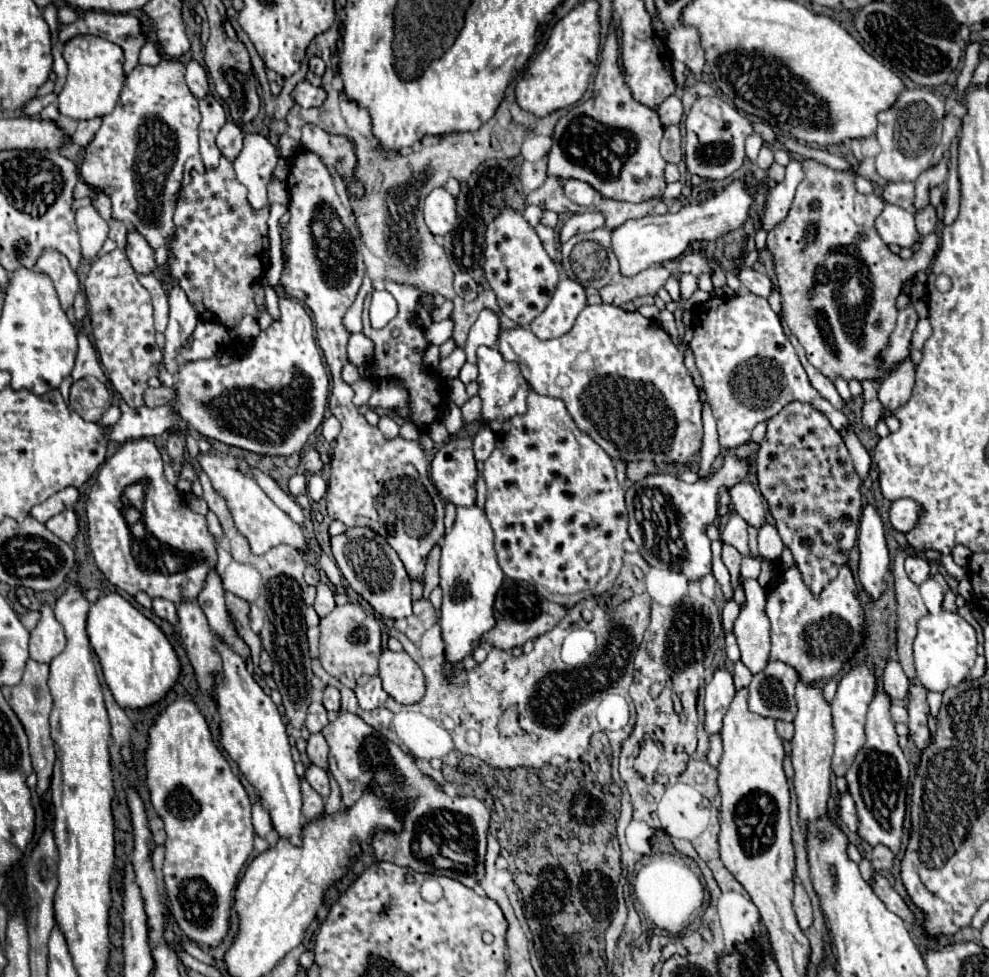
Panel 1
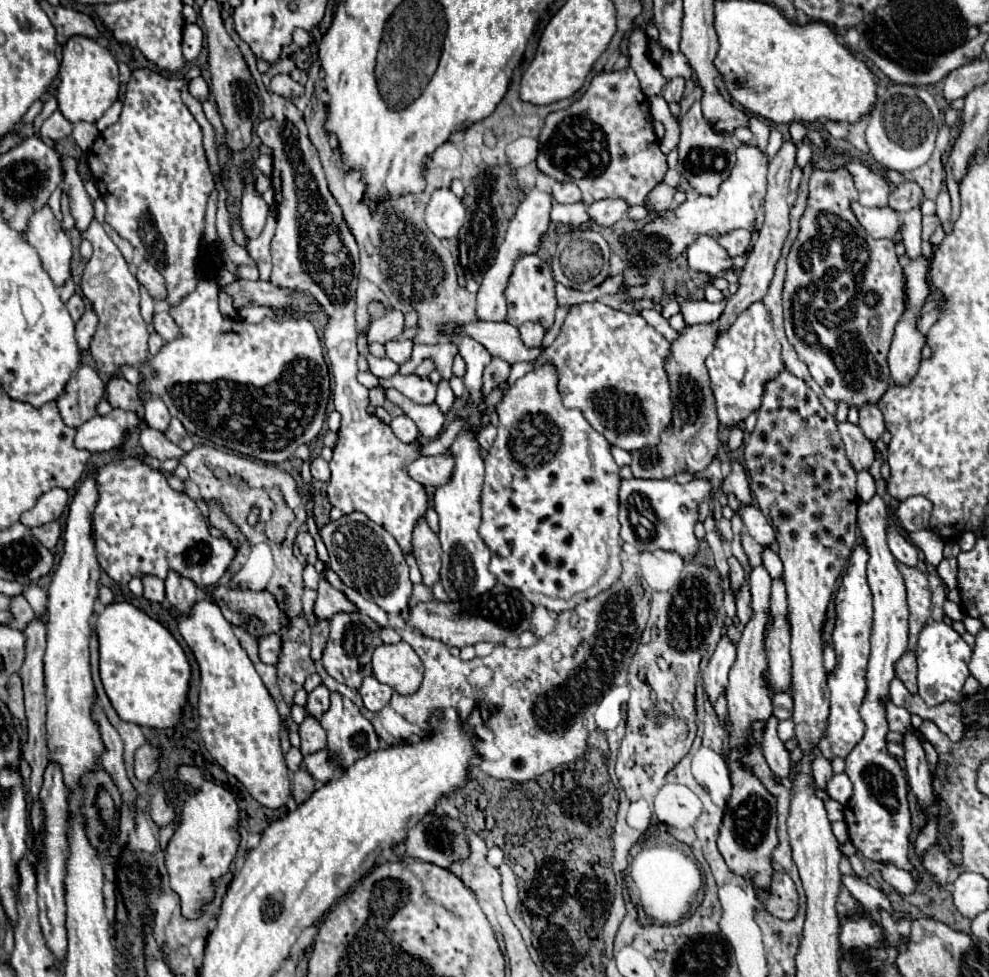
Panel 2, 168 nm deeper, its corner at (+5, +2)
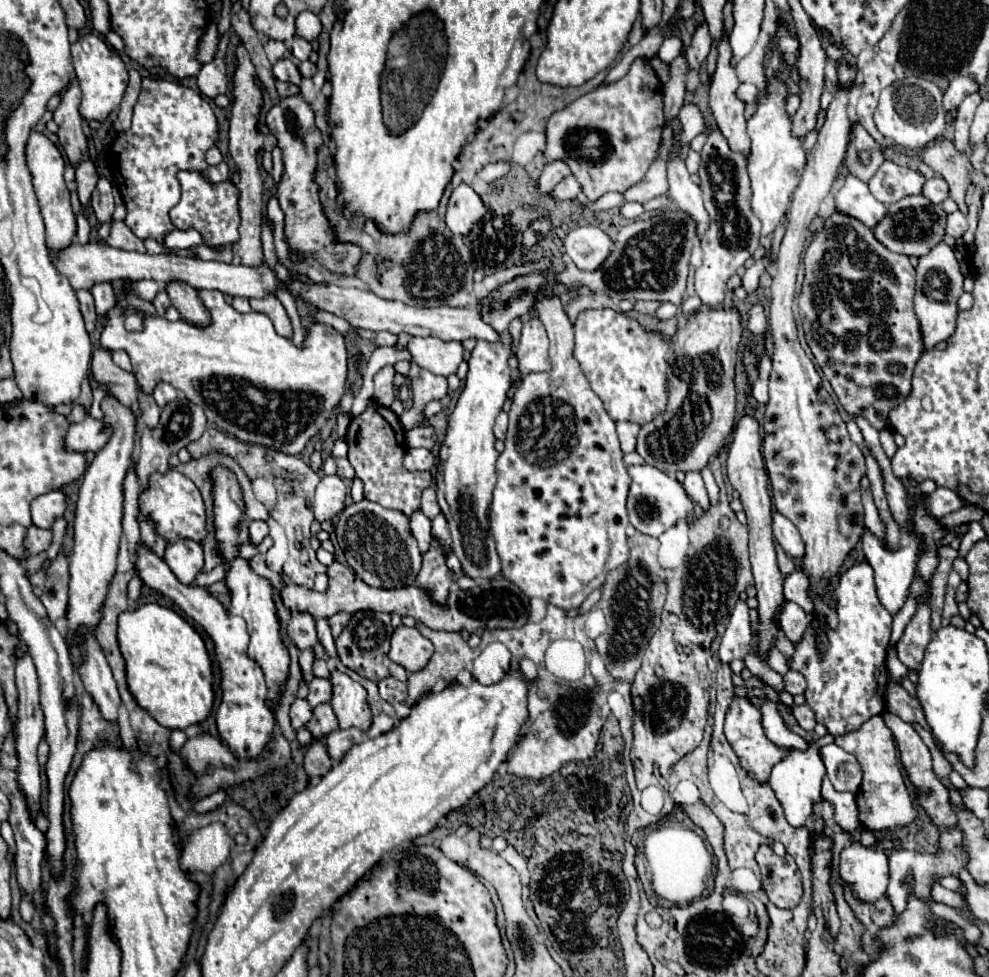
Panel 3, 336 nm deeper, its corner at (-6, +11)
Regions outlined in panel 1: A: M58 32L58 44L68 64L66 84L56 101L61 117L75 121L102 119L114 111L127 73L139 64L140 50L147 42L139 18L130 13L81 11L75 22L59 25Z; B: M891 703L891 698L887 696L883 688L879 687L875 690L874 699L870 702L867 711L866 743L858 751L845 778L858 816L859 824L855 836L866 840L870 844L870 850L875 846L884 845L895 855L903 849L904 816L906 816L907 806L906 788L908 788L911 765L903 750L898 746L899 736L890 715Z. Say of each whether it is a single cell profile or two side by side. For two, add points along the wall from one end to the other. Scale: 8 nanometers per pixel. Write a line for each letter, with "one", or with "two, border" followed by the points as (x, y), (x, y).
A: two, border (61, 46), (75, 35), (99, 35), (121, 50), (122, 69), (126, 73)
B: one

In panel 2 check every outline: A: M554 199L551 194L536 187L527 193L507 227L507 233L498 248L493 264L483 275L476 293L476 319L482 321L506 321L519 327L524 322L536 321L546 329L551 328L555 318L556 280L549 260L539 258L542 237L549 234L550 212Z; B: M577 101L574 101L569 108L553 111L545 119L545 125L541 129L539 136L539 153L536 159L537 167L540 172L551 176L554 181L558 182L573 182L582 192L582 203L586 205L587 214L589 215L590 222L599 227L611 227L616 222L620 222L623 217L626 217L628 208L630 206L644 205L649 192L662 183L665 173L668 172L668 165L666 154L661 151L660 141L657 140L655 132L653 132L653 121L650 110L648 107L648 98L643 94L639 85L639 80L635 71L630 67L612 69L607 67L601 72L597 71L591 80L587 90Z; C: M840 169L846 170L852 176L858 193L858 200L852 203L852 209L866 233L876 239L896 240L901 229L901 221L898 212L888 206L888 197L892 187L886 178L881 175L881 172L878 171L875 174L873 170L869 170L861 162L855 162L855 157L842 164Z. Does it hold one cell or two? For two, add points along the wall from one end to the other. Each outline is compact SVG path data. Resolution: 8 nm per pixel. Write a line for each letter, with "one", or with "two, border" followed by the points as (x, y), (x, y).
A: two, border (538, 253), (521, 253), (513, 264), (503, 291), (507, 306), (505, 320)
B: two, border (586, 205), (597, 199), (619, 198), (629, 206)
C: two, border (856, 201), (865, 206), (887, 206)

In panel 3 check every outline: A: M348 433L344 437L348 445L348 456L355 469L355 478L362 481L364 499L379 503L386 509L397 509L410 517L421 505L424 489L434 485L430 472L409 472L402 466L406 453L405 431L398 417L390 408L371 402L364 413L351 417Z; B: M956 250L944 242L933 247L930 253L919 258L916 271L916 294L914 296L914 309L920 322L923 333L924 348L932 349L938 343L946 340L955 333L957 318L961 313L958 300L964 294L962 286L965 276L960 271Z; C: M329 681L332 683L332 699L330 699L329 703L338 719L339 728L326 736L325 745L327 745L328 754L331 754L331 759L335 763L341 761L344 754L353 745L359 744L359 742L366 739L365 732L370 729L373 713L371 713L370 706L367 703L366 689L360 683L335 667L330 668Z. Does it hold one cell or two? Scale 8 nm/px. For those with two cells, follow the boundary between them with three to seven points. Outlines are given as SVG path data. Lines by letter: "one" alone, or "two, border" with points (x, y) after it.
A: one
B: one
C: two, border (339, 728), (356, 726), (364, 732)

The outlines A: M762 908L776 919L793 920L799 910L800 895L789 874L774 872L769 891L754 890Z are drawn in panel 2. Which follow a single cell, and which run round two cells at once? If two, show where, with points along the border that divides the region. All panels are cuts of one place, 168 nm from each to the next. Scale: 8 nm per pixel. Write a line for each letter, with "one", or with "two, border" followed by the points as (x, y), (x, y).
A: one

